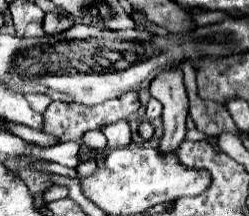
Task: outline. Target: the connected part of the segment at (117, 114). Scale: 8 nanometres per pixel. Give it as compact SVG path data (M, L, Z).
M124 93L122 97L96 107L54 101L44 113L44 131L56 135L60 141L82 143L82 135L86 131L130 117L138 107L140 101L136 93Z

